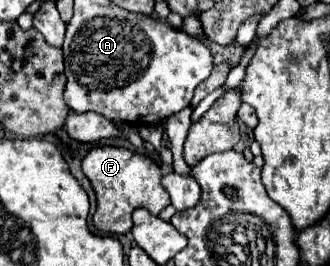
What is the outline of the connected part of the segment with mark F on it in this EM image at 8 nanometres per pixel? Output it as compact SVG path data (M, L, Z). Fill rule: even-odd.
M98 146L92 148L82 160L82 172L90 180L96 192L96 212L94 212L94 226L108 234L128 234L132 230L132 212L136 208L146 208L152 214L160 214L162 208L170 204L168 192L164 192L160 180L162 170L160 166L138 152L132 152L122 146Z

